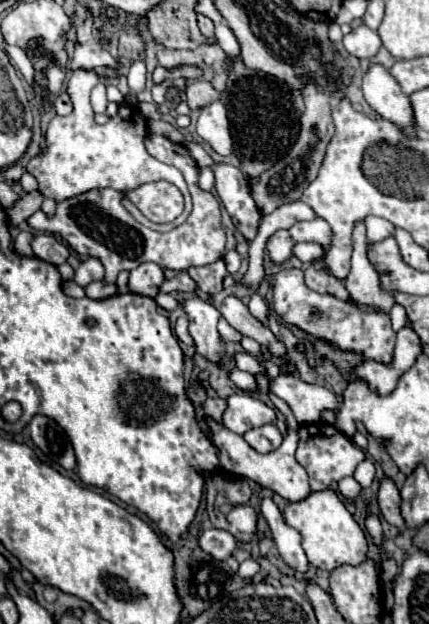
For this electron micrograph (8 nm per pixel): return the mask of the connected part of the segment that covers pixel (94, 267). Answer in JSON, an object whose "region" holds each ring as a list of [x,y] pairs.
{"region":[[[96,257],[84,259],[80,263],[80,267],[76,269],[76,275],[74,275],[74,283],[80,287],[86,287],[88,283],[100,281],[100,279],[104,279],[104,265]]]}

